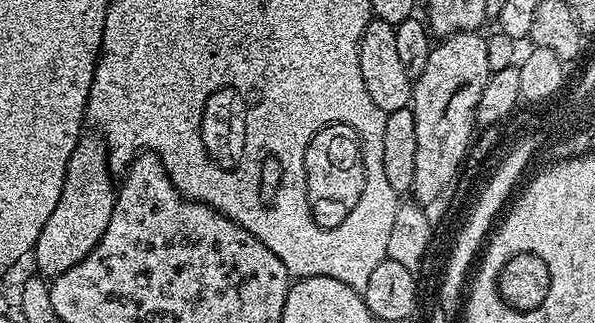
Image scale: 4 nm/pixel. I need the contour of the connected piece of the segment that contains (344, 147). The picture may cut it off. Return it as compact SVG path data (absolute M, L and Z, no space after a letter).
M332 123L330 127L319 129L315 133L315 137L311 137L311 141L307 145L307 153L305 154L305 195L309 198L309 211L313 214L313 219L323 229L335 229L339 225L343 225L343 221L347 221L347 217L351 213L351 209L355 209L355 205L359 205L359 197L363 193L363 185L365 184L365 154L361 151L361 139L355 133L355 129L346 123Z

